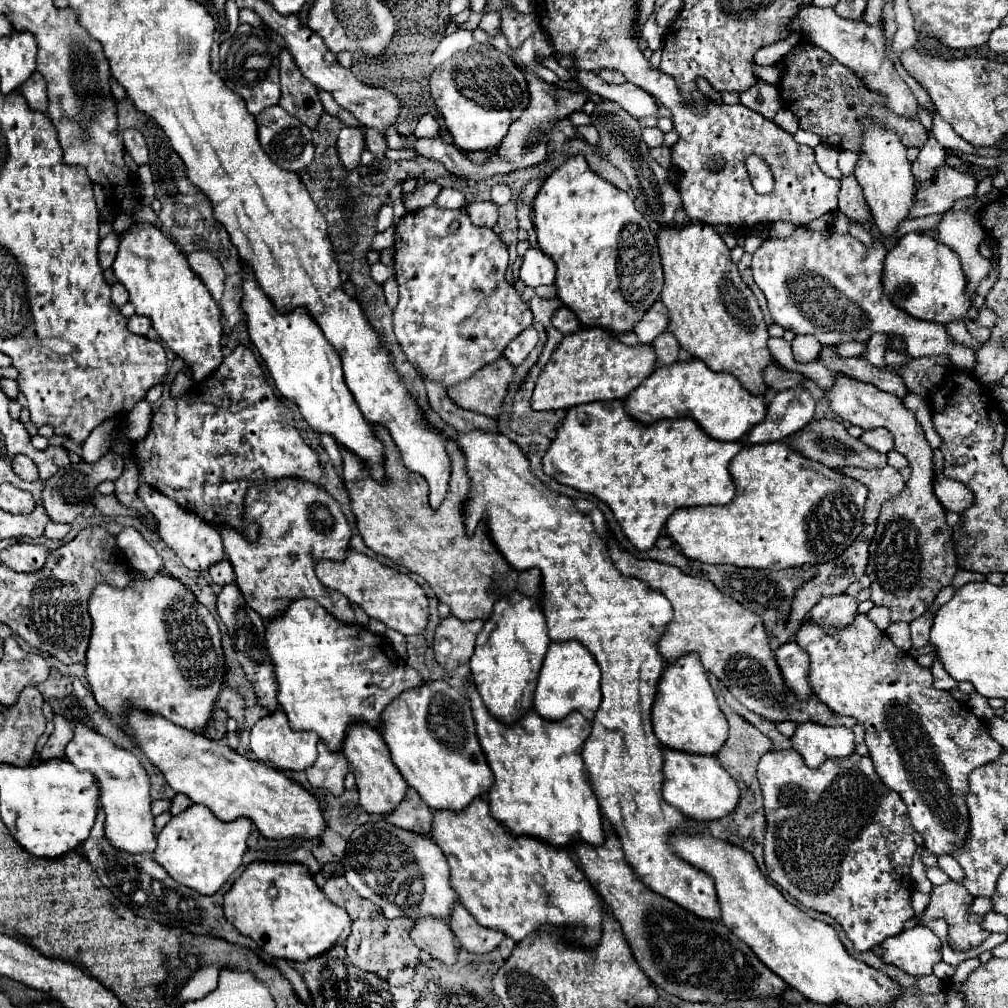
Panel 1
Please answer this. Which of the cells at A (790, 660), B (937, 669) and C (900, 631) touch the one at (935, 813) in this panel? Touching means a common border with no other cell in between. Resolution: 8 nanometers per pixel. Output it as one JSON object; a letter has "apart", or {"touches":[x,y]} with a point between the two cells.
{"A":{"touches":[808,664]},"B":{"touches":[933,682]},"C":{"touches":[894,643]}}

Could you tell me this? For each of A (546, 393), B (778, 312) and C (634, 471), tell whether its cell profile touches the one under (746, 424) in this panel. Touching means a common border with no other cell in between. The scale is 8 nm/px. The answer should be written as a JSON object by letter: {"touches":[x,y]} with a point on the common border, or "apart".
{"A":{"touches":[641,382]},"B":"apart","C":{"touches":[679,417]}}

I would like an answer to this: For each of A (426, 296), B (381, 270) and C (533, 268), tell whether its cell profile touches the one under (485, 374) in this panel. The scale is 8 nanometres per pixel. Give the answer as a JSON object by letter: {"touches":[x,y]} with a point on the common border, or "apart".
{"A":{"touches":[474,373]},"B":"apart","C":"apart"}

